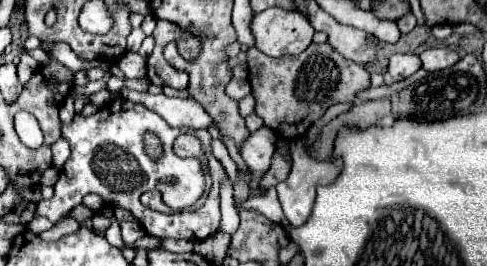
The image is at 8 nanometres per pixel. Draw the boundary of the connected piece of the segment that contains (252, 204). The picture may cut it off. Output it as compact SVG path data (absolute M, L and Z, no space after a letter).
M268 189L266 195L258 197L258 195L250 195L244 203L234 203L236 211L258 211L266 217L270 217L274 223L280 223L280 225L286 225L286 217L282 213L282 207L280 207L280 201L276 197L276 189Z

